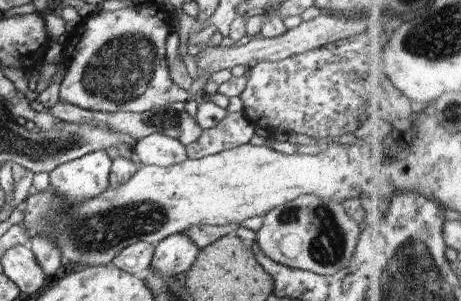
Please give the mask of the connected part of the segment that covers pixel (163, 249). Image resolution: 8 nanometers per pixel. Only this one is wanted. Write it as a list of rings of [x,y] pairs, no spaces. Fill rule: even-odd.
[[[186,233],[172,234],[155,245],[149,269],[168,277],[183,276],[192,267],[198,253],[200,248]]]

